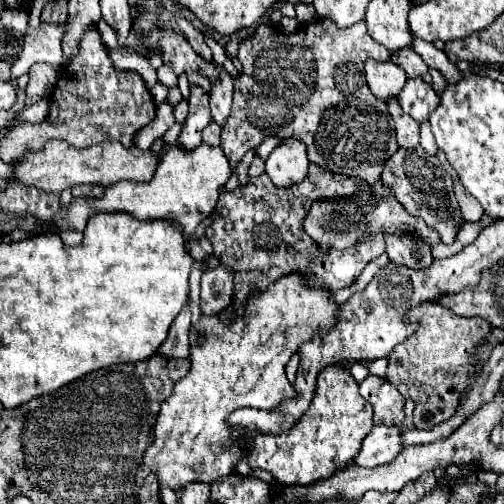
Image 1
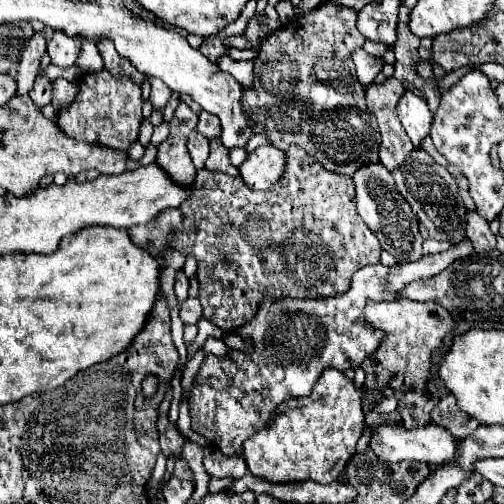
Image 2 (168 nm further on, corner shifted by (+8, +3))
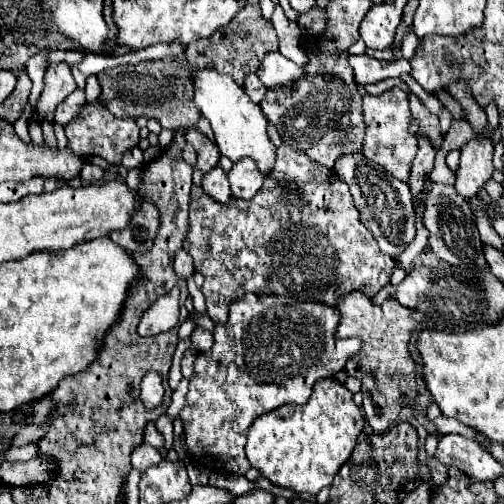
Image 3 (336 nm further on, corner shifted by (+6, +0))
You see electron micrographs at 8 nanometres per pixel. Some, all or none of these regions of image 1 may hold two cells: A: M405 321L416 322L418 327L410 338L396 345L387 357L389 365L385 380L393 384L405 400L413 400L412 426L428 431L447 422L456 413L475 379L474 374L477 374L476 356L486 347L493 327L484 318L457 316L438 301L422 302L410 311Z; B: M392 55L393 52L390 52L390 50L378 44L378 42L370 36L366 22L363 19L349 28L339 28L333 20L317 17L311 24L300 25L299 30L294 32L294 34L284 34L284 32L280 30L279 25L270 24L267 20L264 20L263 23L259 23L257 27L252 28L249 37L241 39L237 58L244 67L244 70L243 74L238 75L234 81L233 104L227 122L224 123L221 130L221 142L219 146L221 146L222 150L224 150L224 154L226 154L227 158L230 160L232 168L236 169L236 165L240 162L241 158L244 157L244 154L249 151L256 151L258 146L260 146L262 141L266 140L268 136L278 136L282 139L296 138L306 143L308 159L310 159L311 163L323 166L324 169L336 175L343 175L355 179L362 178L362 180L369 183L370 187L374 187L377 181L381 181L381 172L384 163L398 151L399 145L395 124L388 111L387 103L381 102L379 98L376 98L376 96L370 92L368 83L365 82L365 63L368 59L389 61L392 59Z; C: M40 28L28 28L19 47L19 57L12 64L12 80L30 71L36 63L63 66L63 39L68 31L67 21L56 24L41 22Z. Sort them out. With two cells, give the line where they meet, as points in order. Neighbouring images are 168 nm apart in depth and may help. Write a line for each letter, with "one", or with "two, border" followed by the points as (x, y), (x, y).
A: one
B: one
C: one

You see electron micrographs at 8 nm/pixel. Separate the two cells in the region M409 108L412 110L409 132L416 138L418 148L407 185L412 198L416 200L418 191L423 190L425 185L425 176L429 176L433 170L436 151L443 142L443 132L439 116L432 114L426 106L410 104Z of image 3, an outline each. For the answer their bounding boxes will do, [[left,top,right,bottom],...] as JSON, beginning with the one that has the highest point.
[[410,104,443,151],[407,117,436,200]]

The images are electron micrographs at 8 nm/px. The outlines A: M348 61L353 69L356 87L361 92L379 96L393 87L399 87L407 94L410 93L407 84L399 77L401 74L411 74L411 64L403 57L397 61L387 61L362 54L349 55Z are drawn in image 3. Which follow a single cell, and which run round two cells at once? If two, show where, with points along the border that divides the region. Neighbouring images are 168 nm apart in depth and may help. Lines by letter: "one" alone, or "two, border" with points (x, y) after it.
A: two, border (398, 77), (387, 77), (375, 83), (367, 83), (365, 85), (356, 82)

